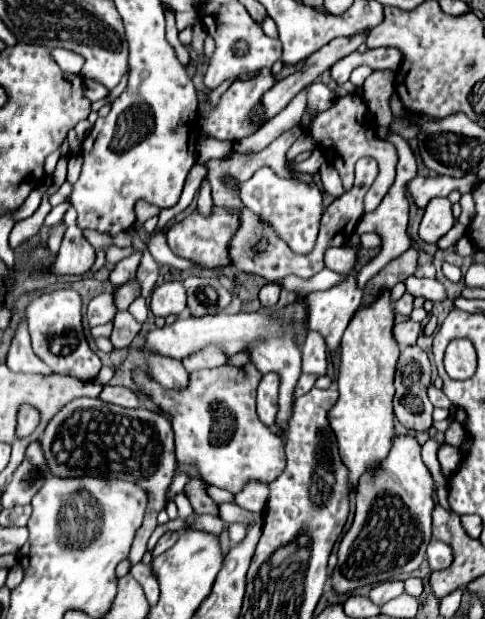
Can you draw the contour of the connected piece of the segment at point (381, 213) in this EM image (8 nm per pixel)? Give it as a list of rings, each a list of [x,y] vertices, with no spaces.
[[[390,132],[388,136],[386,136],[386,140],[388,142],[392,142],[394,146],[396,146],[397,154],[398,154],[398,163],[396,168],[396,177],[394,184],[389,189],[388,193],[382,200],[382,204],[374,210],[374,212],[370,212],[370,214],[364,214],[362,218],[360,218],[360,222],[358,222],[358,226],[356,226],[356,232],[358,234],[362,234],[362,232],[376,232],[380,238],[382,238],[382,248],[380,248],[380,252],[378,252],[378,256],[374,256],[366,266],[362,266],[362,270],[356,274],[356,284],[358,284],[358,288],[366,288],[366,284],[390,262],[390,260],[394,260],[394,258],[398,258],[400,254],[404,254],[408,248],[410,248],[410,244],[412,244],[412,240],[408,238],[408,234],[406,234],[406,222],[408,222],[408,206],[406,206],[406,185],[408,180],[412,180],[414,176],[417,176],[418,167],[416,162],[416,157],[409,146],[408,142],[402,138],[402,136],[398,136],[398,134],[394,134],[394,132]]]

